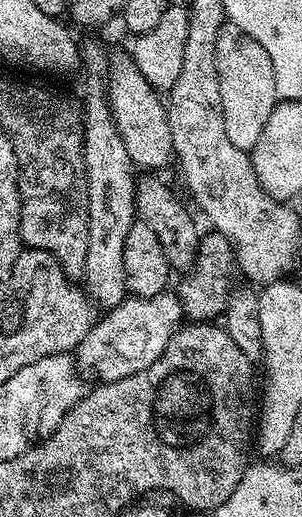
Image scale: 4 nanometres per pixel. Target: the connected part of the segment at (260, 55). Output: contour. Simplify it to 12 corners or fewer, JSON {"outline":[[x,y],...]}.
{"outline":[[218,33],[226,134],[251,153],[278,102],[266,49]]}

